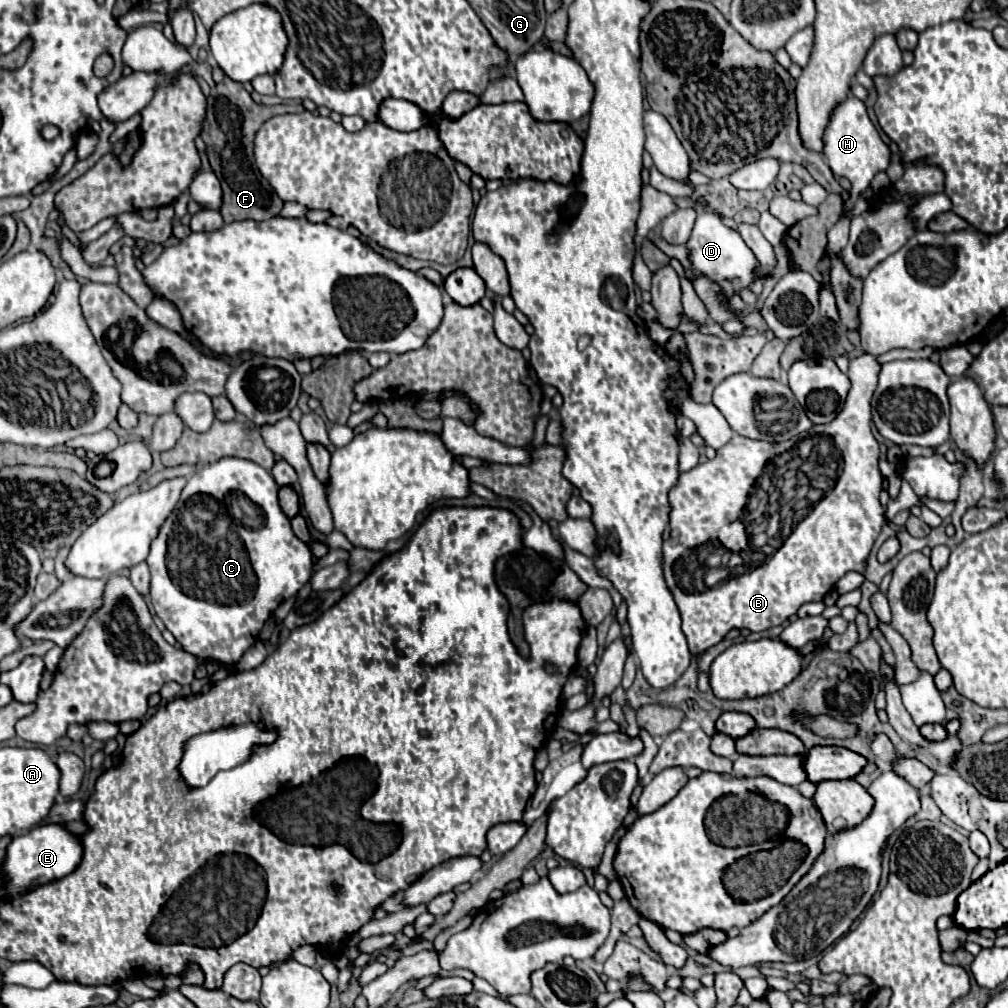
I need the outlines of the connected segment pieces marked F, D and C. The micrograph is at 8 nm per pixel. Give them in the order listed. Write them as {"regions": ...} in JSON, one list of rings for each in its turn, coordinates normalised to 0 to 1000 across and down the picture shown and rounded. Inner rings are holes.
{"regions":[[[[227,75],[221,77],[211,89],[209,97],[205,97],[205,117],[201,123],[199,137],[205,143],[205,155],[207,163],[213,171],[213,175],[219,179],[221,185],[221,218],[223,222],[229,222],[233,218],[269,218],[277,212],[281,200],[273,192],[273,188],[267,185],[265,179],[259,177],[255,171],[255,163],[251,161],[251,139],[255,129],[271,115],[275,113],[295,113],[301,111],[299,103],[287,103],[287,105],[261,105],[253,103],[247,95],[247,91],[241,87],[239,81],[229,79]]],[[[697,210],[691,214],[686,236],[682,240],[682,246],[686,248],[686,268],[680,268],[682,276],[688,278],[693,272],[703,274],[707,280],[715,282],[717,292],[727,292],[733,290],[733,286],[743,286],[743,282],[747,280],[747,266],[753,264],[749,252],[739,244],[737,236],[721,226],[711,212],[707,210]]],[[[233,452],[219,454],[201,462],[186,478],[176,504],[160,520],[156,534],[150,538],[146,560],[150,567],[148,593],[152,605],[182,645],[199,655],[215,655],[219,659],[235,657],[241,647],[255,637],[261,619],[269,613],[273,603],[293,591],[309,573],[311,548],[291,530],[287,514],[275,498],[275,488],[275,478],[257,460]],[[201,506],[207,510],[203,514],[205,522],[199,520]],[[209,532],[213,532],[211,544],[199,544],[199,538],[207,542]]]]}

